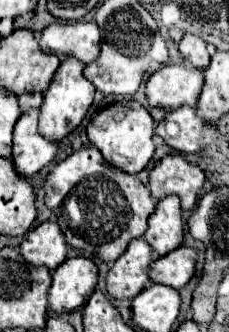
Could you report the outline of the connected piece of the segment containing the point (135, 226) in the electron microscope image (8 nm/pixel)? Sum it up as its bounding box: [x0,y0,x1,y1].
[45,146,155,262]

